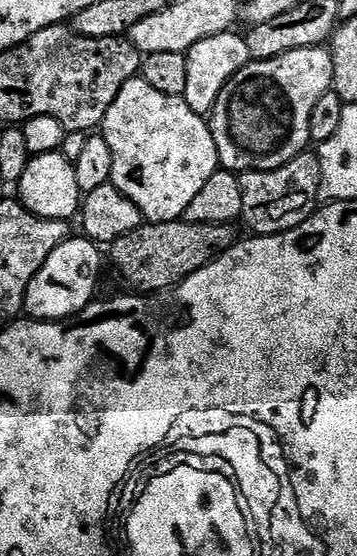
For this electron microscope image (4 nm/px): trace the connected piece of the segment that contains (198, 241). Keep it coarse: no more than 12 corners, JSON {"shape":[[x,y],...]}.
{"shape":[[150,223],[110,244],[116,271],[159,293],[238,242],[231,223]]}

